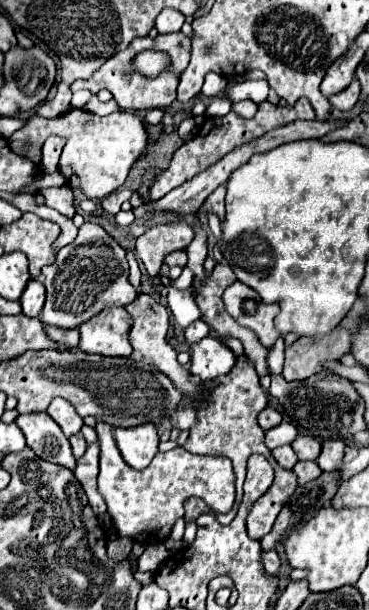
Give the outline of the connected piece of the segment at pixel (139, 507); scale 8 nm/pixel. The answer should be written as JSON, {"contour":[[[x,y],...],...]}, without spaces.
{"contour":[[[99,421],[95,429],[97,429],[97,435],[99,435],[99,445],[101,445],[99,491],[101,491],[101,495],[107,503],[107,513],[109,513],[119,537],[129,537],[133,541],[147,541],[147,539],[143,539],[143,535],[149,533],[149,531],[159,531],[159,529],[163,531],[163,535],[169,535],[175,521],[183,519],[183,503],[191,495],[201,497],[217,513],[229,513],[233,509],[233,503],[235,503],[235,475],[233,475],[233,467],[231,467],[229,459],[211,457],[211,455],[195,455],[195,453],[189,453],[183,447],[175,447],[167,453],[159,451],[149,467],[137,471],[137,469],[131,469],[121,459],[121,455],[117,451],[117,445],[113,443],[113,427]]]}

